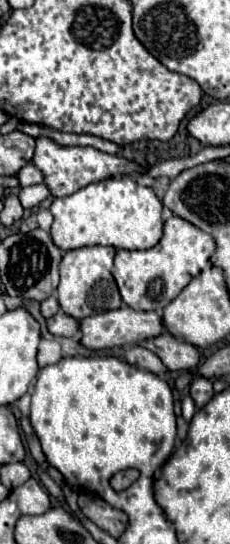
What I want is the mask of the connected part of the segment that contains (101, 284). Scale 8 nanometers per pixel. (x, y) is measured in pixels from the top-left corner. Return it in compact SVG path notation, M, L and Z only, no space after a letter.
M81 247L67 251L61 261L61 283L59 283L59 305L61 309L75 317L75 319L85 319L95 313L111 311L121 307L121 297L117 283L111 275L114 265L116 249L114 247Z

